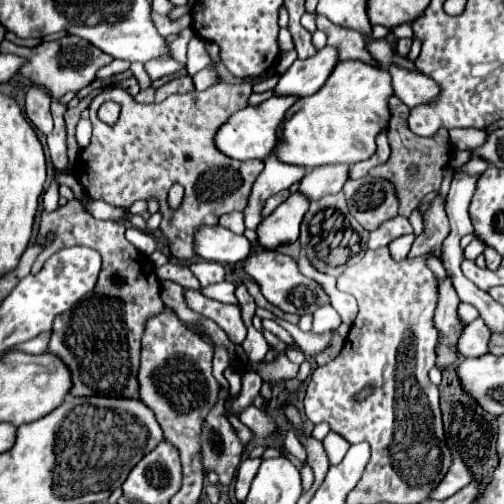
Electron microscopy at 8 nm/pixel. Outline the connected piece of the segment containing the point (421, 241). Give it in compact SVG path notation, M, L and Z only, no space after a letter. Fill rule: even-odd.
M438 196L430 210L424 214L424 232L414 240L412 254L410 256L422 256L422 254L434 254L436 258L442 258L442 244L450 234L448 216L444 212L442 196Z

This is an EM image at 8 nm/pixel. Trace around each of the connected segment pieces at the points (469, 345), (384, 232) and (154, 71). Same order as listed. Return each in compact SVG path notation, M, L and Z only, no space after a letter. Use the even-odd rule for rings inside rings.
M479 317L470 322L464 328L464 334L460 336L460 354L466 358L478 358L482 354L488 354L488 342L490 342L490 330Z
M396 216L390 218L388 222L380 224L374 232L370 232L370 240L368 240L368 248L380 248L380 246L388 246L394 238L402 236L402 234L413 233L412 224L408 218L404 216Z
M164 54L162 58L156 58L156 60L146 62L144 68L146 68L146 72L148 72L148 76L150 76L152 80L160 80L160 78L164 78L164 76L170 76L170 74L176 74L176 72L184 70L186 64L176 62L172 56Z

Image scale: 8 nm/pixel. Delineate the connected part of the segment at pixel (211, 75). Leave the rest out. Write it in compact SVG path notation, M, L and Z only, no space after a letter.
M200 70L196 76L192 76L196 90L206 90L218 82L218 76L214 70Z

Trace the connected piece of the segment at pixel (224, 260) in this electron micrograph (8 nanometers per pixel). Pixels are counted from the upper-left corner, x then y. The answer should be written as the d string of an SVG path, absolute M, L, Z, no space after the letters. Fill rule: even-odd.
M222 226L200 228L196 234L196 254L220 264L240 264L252 254L246 236L238 236Z

